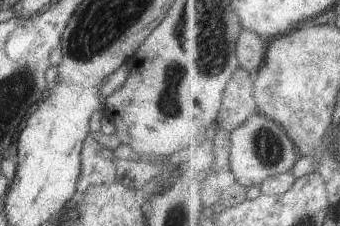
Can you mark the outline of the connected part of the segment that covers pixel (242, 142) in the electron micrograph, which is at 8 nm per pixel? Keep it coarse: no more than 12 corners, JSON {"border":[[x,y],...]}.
{"border":[[261,112],[232,133],[232,171],[247,189],[302,156]]}

